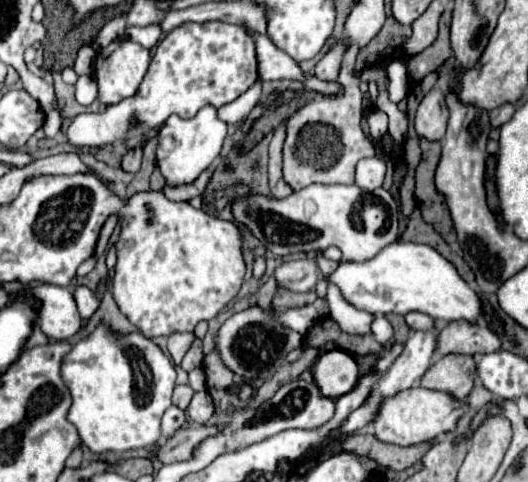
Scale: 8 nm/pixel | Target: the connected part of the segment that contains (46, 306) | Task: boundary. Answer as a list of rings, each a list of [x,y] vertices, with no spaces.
[[[25,287],[23,293],[31,293],[41,301],[39,325],[43,333],[53,341],[67,341],[81,329],[81,315],[77,315],[77,303],[73,303],[73,291],[69,287]]]

